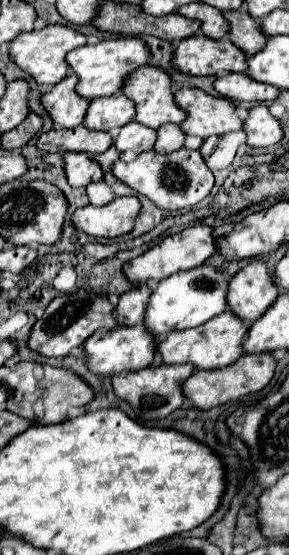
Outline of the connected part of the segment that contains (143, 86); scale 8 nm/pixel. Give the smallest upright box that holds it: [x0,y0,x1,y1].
[125,65,187,129]

